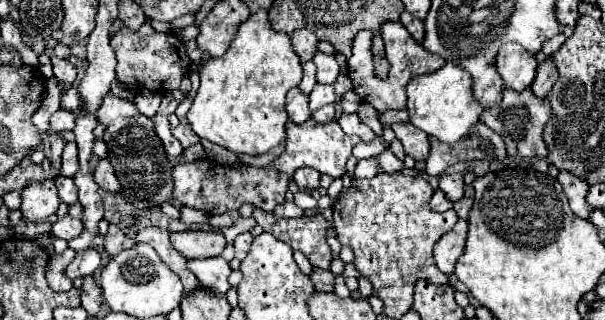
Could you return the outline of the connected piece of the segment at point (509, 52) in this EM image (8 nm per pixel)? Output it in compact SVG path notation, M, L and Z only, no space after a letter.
M506 44L496 56L496 68L504 80L504 86L522 92L532 86L536 78L536 58L518 44Z

